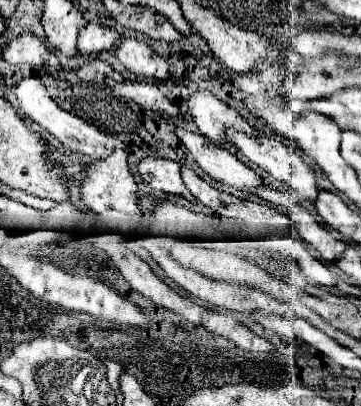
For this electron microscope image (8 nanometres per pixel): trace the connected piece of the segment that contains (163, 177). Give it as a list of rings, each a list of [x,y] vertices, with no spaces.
[[[144,159],[138,165],[138,173],[144,183],[148,183],[154,191],[166,193],[166,195],[178,195],[188,199],[190,203],[196,203],[196,199],[188,193],[182,177],[180,177],[180,165],[168,159]]]

